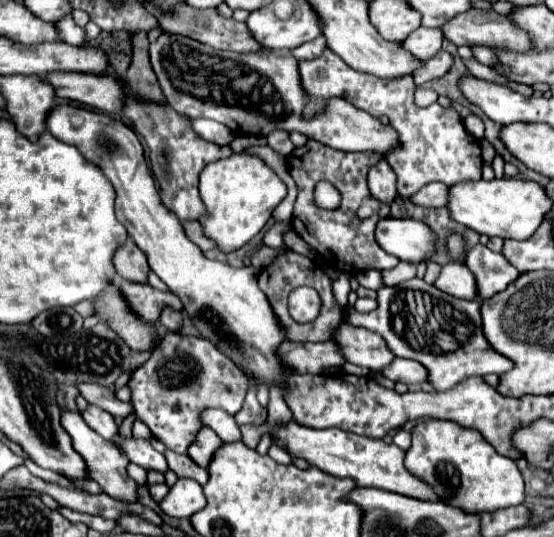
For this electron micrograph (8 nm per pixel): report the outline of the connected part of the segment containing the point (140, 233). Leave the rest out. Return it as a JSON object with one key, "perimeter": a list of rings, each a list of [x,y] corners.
{"perimeter":[[[57,104],[51,108],[45,128],[61,142],[79,148],[89,162],[103,168],[103,174],[109,178],[117,194],[117,220],[127,228],[129,238],[145,252],[149,268],[175,296],[179,296],[183,310],[199,330],[201,338],[209,340],[219,352],[233,360],[235,366],[251,372],[257,378],[257,384],[265,384],[269,388],[277,386],[287,392],[287,378],[293,372],[277,354],[287,336],[267,296],[257,286],[257,270],[251,266],[231,268],[227,264],[213,262],[187,238],[185,230],[181,230],[181,222],[161,204],[155,180],[143,158],[143,146],[135,132],[121,120],[73,104]]]}

